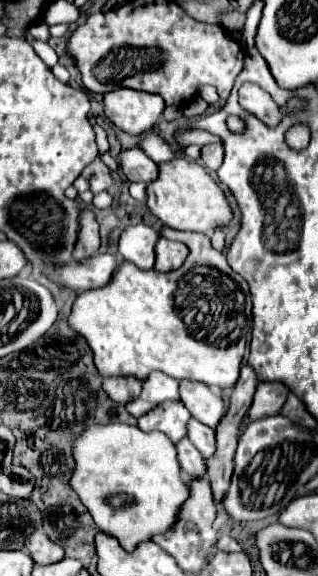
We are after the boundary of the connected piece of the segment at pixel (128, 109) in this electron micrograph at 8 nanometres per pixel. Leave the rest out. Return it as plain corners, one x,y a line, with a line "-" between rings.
118,88
116,92
102,94
102,104
104,116
116,128
132,136
148,132
164,112
164,100
160,100
160,96
130,88

